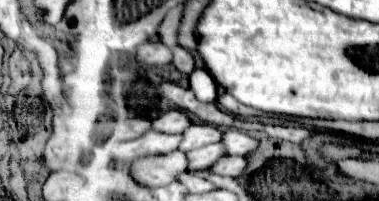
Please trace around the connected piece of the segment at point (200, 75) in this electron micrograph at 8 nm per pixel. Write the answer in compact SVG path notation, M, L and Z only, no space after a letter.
M198 68L190 74L190 88L194 92L194 96L204 102L204 104L216 104L218 100L218 90L216 90L216 84L214 80L208 76L206 70Z

